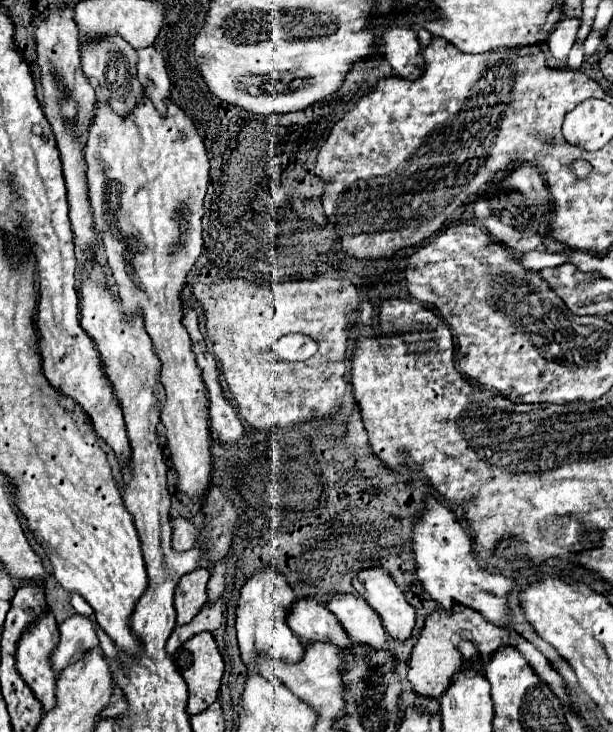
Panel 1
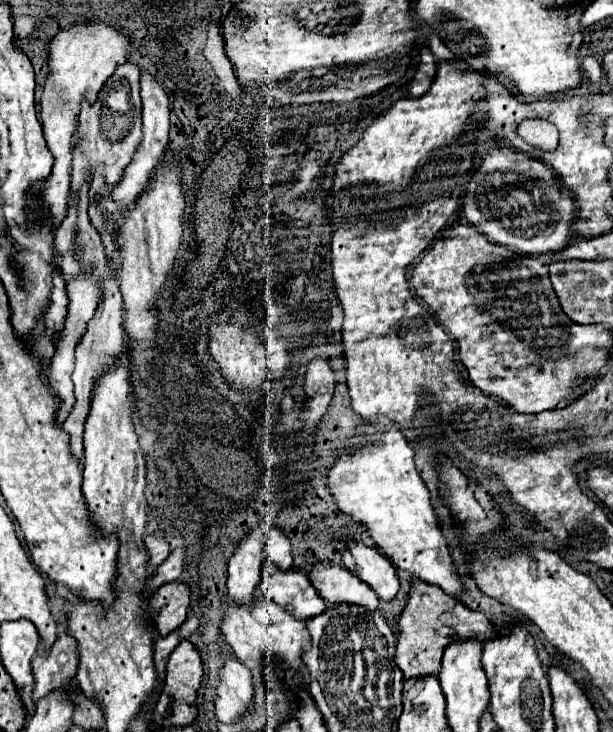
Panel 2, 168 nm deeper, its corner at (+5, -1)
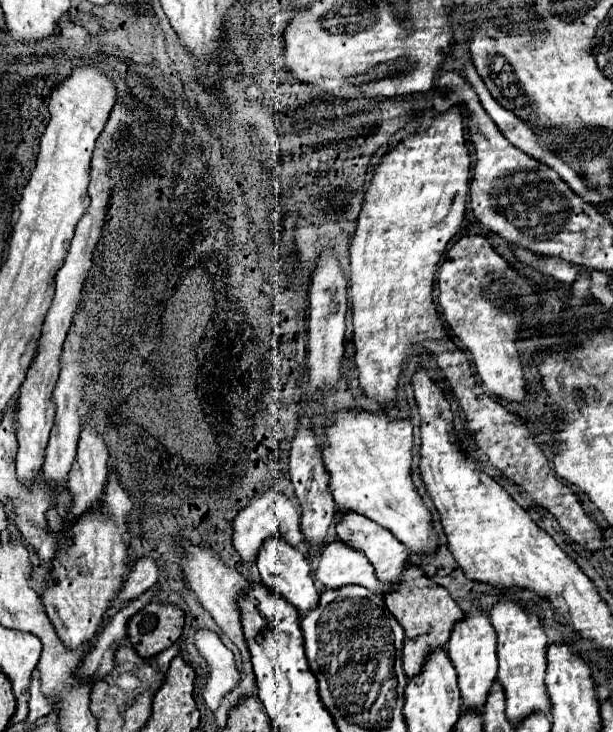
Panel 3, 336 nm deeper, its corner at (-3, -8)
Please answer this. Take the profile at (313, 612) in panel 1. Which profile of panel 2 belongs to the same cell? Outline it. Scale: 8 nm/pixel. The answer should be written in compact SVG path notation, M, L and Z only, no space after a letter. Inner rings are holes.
M265 562L259 588L265 596L301 622L325 612L325 602L321 602L321 596L303 572L281 572L273 562Z

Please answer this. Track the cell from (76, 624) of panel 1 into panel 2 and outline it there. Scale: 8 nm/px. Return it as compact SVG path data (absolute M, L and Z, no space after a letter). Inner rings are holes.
M59 632L53 646L43 654L41 650L31 660L35 674L35 702L43 698L47 692L55 690L63 682L75 676L79 666L79 646L69 632Z

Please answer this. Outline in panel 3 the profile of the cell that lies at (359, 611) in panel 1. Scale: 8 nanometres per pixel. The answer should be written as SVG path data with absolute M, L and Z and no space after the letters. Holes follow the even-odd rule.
M339 539L331 541L323 549L315 579L321 585L333 589L343 585L363 585L367 589L379 589L381 585L373 573L373 565L369 565L369 559Z

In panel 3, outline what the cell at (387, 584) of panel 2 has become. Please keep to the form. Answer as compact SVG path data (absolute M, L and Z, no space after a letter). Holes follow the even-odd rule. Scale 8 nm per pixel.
M343 513L341 519L337 521L337 535L343 543L355 547L357 551L365 553L365 557L371 561L371 565L375 567L375 575L377 579L389 587L391 583L395 583L401 575L401 571L407 567L409 563L409 553L405 549L405 545L401 545L393 533L389 533L389 529L377 525L375 521L367 519L365 515L359 515L359 513Z

